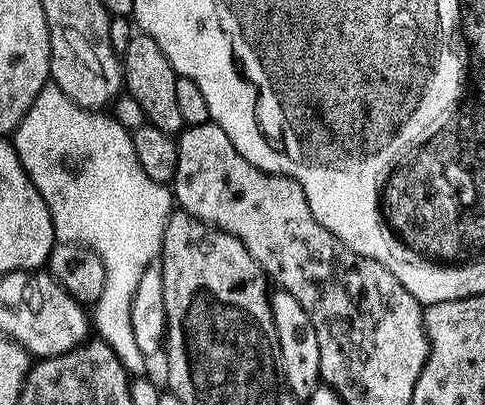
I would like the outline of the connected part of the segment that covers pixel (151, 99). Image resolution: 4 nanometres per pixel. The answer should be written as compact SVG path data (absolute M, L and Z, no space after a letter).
M141 33L131 34L127 49L120 55L121 67L124 72L124 87L128 95L135 99L146 114L146 122L156 129L164 129L164 133L177 136L184 124L180 117L180 108L176 102L177 73L172 69L168 57L152 41L152 37Z

